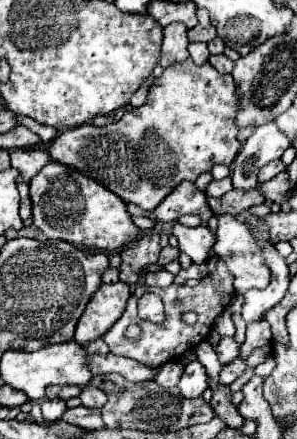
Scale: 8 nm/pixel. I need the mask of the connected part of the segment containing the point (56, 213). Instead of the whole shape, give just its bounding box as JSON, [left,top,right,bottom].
[29,161,139,251]

